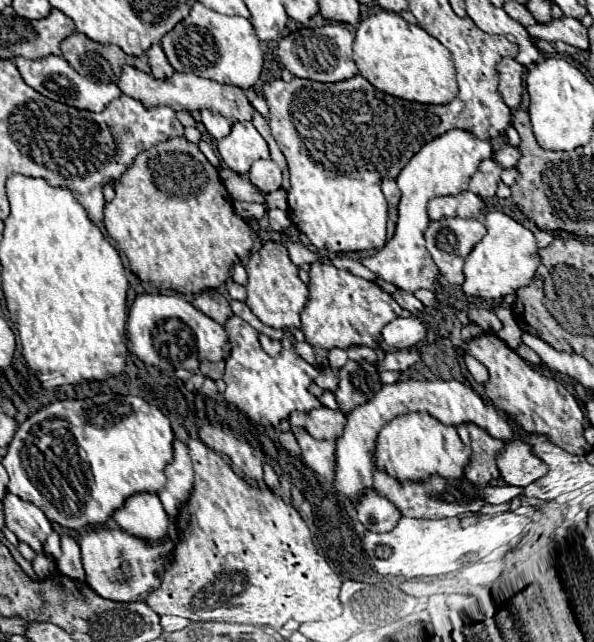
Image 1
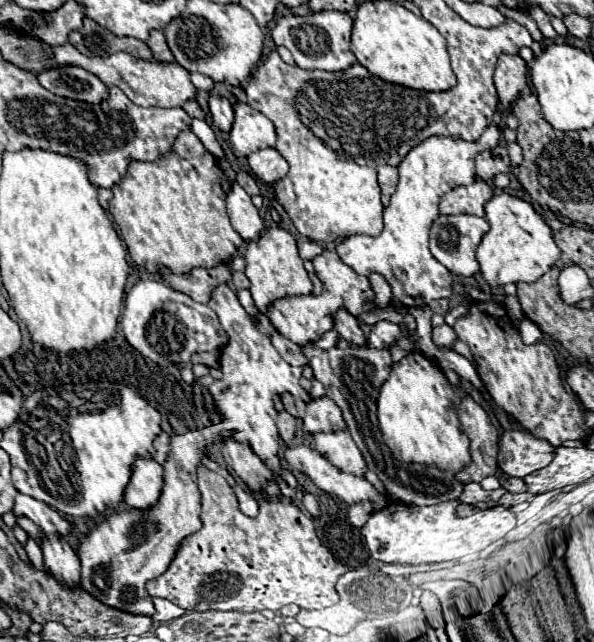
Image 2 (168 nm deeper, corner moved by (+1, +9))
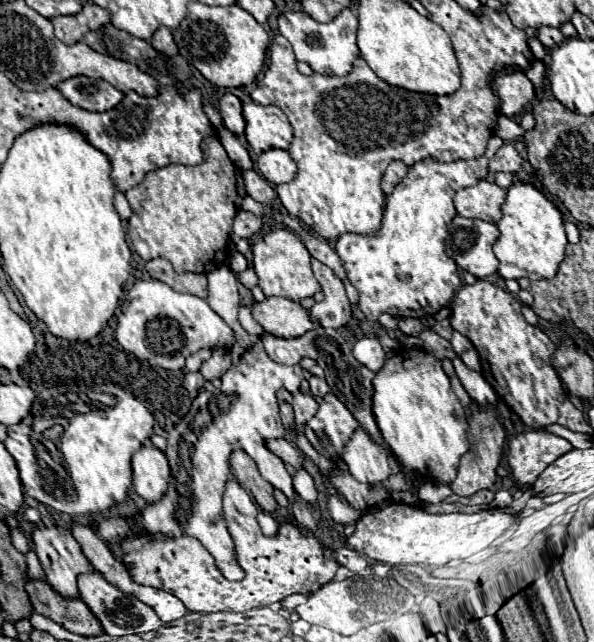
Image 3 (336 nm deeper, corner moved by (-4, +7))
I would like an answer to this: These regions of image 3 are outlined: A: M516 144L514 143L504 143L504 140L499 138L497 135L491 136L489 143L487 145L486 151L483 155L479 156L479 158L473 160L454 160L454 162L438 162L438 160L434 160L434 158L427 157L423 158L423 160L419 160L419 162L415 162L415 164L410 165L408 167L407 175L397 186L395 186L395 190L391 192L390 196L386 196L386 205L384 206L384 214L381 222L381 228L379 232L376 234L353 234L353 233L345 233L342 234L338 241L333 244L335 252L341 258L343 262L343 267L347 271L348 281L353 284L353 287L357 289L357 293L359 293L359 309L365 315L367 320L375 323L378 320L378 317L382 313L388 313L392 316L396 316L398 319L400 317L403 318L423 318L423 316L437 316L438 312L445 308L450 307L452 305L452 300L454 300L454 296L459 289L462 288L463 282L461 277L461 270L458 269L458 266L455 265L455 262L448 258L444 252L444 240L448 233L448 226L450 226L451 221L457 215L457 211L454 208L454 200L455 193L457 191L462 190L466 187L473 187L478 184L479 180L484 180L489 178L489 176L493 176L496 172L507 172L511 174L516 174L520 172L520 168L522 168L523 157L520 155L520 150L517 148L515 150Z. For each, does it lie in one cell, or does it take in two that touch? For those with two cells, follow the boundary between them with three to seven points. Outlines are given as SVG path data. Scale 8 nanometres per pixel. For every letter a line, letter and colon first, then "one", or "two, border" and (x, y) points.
A: two, border (504, 143), (488, 160), (487, 172), (489, 175)

